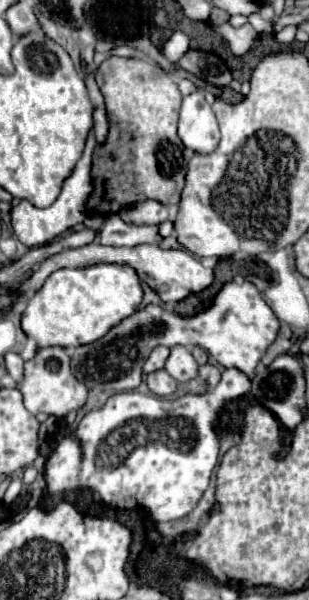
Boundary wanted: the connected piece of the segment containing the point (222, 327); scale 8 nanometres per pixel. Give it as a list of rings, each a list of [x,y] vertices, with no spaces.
[[[242,277],[226,283],[216,295],[214,305],[194,317],[180,317],[174,311],[160,305],[148,305],[122,323],[112,327],[102,339],[70,349],[70,371],[90,391],[126,391],[136,389],[142,381],[142,363],[150,355],[150,349],[158,345],[174,347],[204,347],[222,367],[236,367],[246,375],[252,375],[260,357],[268,345],[276,339],[278,319],[262,299],[260,291]]]

